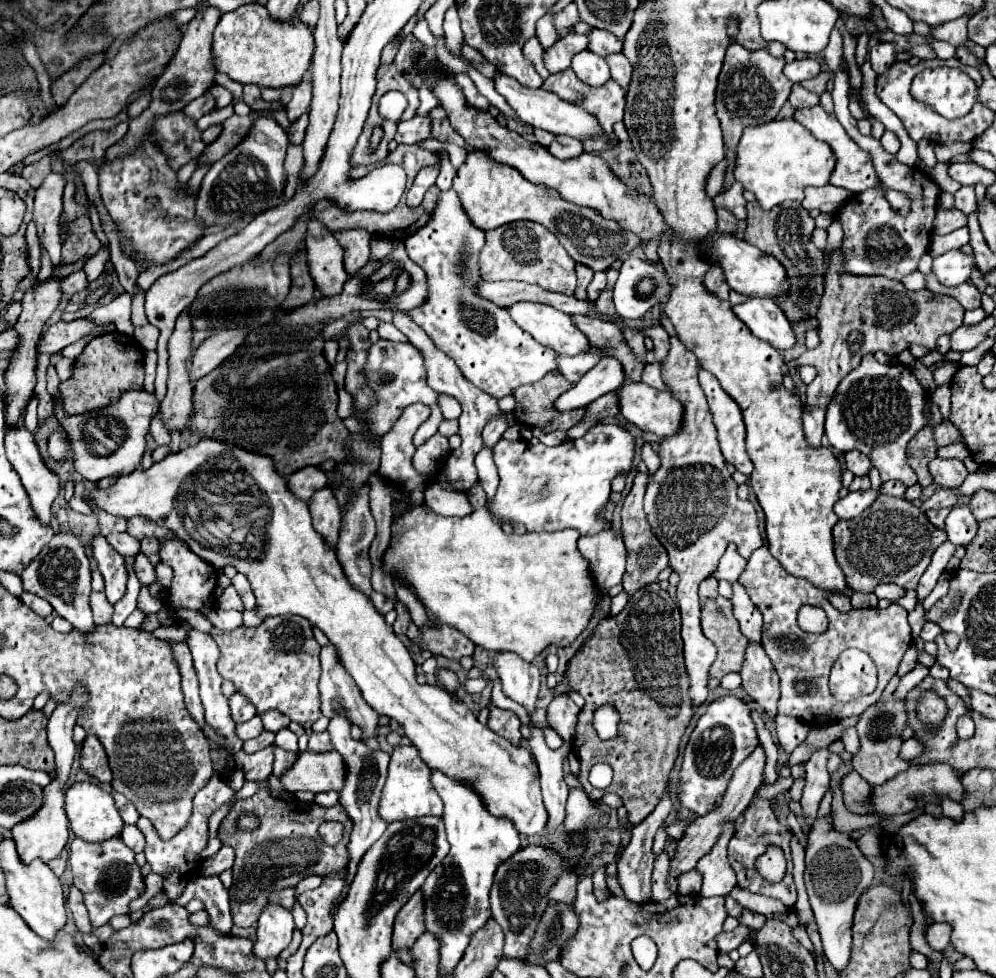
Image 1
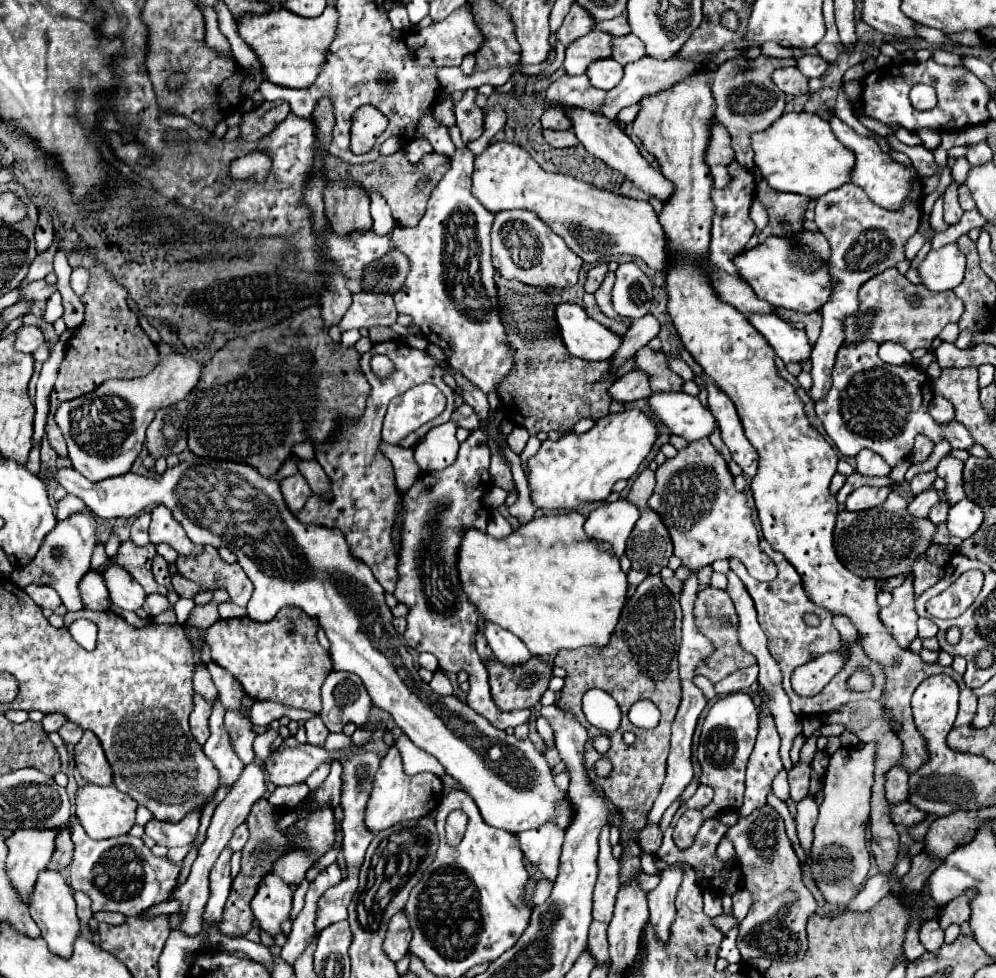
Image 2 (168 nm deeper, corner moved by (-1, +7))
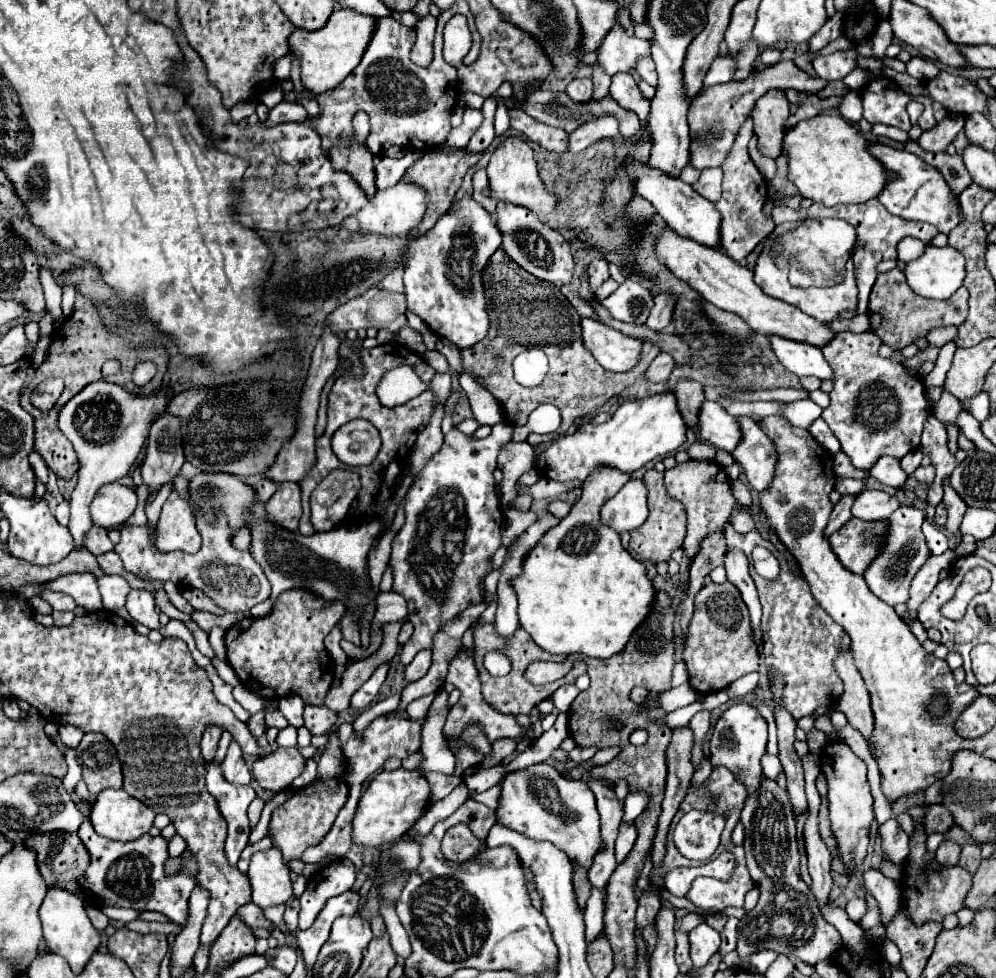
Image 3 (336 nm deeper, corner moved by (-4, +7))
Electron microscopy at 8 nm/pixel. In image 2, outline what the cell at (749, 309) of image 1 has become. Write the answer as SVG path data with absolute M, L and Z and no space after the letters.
M753 314L749 322L755 326L759 334L765 336L769 346L785 364L809 360L813 348L805 336L805 330L797 330L773 314L767 314L767 316Z

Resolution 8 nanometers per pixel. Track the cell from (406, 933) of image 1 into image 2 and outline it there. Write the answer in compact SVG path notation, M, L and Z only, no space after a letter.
M397 912L391 920L389 920L389 926L387 926L387 934L385 934L385 940L383 940L383 950L385 954L397 962L401 960L405 954L407 954L407 948L409 948L409 942L411 942L411 930L409 930L409 920L405 916L405 912Z

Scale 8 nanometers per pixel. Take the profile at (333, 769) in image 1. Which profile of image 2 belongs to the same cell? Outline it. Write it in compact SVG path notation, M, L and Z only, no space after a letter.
M287 738L263 762L263 770L275 786L293 786L305 782L305 778L325 760L331 760L331 754L325 748L299 744L295 738Z

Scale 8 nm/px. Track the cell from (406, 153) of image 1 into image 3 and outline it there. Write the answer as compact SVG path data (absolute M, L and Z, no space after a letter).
M424 152L424 156L412 164L408 170L406 170L406 178L408 182L416 182L416 186L424 188L426 190L426 198L428 198L428 210L426 214L422 216L422 222L418 226L418 230L430 230L434 224L436 224L436 218L440 216L440 212L448 210L448 206L452 204L454 200L454 194L458 192L460 184L462 184L462 178L464 174L468 172L470 166L474 166L476 162L480 160L480 154L472 154L472 158L464 158L462 154L438 154L438 152Z

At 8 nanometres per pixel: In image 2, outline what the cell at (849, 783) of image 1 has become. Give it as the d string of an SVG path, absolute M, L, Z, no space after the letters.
M901 802L899 806L889 806L891 810L891 820L893 824L903 824L903 826L915 826L927 818L927 812L919 810L911 802Z

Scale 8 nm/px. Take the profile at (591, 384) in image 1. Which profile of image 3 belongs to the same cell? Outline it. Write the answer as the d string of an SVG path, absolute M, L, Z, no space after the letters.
M656 294L654 296L654 308L646 320L646 326L650 330L664 330L670 320L672 320L672 308L674 308L674 298L670 294Z

